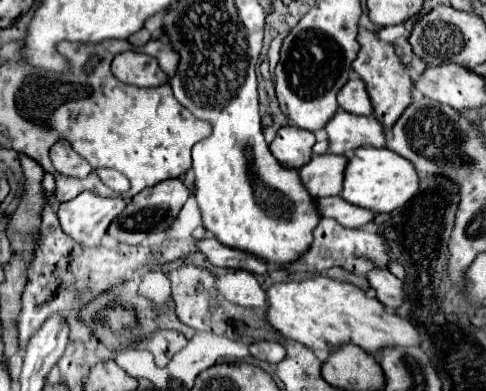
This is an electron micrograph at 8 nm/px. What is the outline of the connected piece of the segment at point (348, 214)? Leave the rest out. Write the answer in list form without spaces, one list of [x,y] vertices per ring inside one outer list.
[[[324,197],[318,199],[318,211],[322,217],[336,219],[342,227],[364,227],[374,219],[374,213],[362,207],[356,207],[342,197]]]

